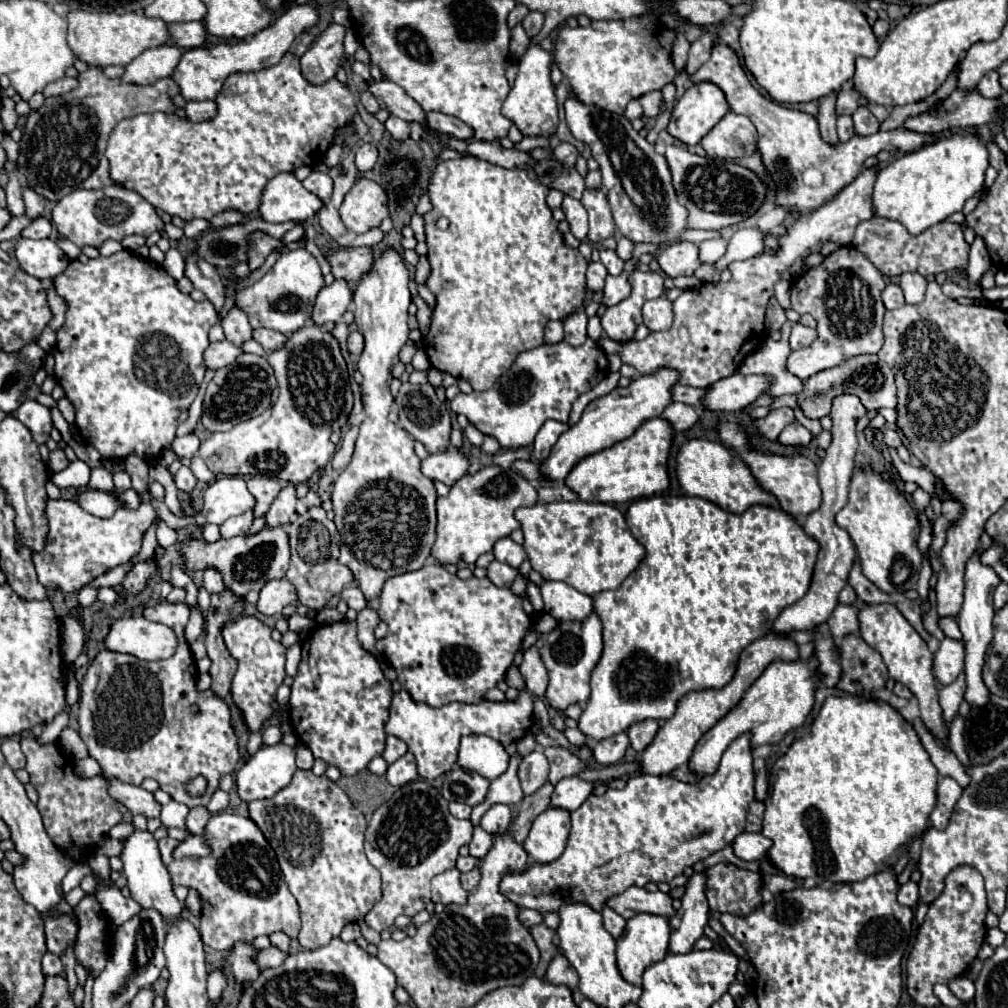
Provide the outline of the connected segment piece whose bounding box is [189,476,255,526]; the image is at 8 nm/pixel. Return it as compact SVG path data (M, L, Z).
M221 476L203 494L203 510L189 518L189 524L223 524L227 518L255 506L255 498L247 492L241 476Z

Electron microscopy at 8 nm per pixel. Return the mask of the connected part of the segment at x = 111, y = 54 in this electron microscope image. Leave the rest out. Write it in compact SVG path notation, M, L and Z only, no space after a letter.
M71 10L67 14L67 42L71 52L89 66L127 66L133 58L137 58L143 50L161 46L169 40L169 32L163 20L139 16L135 12L115 14L115 12L85 12L85 10Z

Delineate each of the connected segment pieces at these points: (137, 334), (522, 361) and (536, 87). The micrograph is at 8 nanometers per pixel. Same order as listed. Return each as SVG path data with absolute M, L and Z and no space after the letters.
M121 250L117 254L111 256L97 256L93 260L87 260L85 264L75 260L67 266L67 270L63 274L59 274L55 280L55 288L57 294L65 300L67 304L67 314L65 314L65 324L57 330L57 344L53 346L53 358L55 358L55 380L63 386L65 396L71 400L73 408L75 408L75 426L81 434L81 438L91 444L103 458L107 460L125 460L129 454L137 454L139 458L143 458L145 462L157 462L159 454L163 450L167 450L175 438L175 430L177 430L177 418L181 414L181 410L187 410L191 406L191 402L195 400L199 386L203 382L205 376L205 368L203 368L203 352L209 346L207 334L209 328L213 324L217 324L217 310L215 306L205 300L205 302L195 302L189 294L181 294L177 290L175 280L155 262L151 260L139 260L135 254L131 254L129 250Z
M587 338L585 344L581 344L577 348L569 346L567 342L541 344L539 348L525 350L525 352L517 354L511 368L501 374L501 378L493 384L493 388L489 388L485 392L471 392L471 394L461 392L449 404L451 404L451 410L455 414L465 414L469 418L469 422L479 432L483 432L485 436L497 438L501 448L521 448L521 446L533 444L533 438L535 438L535 434L539 432L539 428L543 426L545 420L553 418L553 420L559 420L559 422L567 422L569 412L571 412L571 404L581 394L589 392L597 382L601 382L607 376L607 368L609 368L607 354L591 338Z
M531 44L523 58L519 60L519 70L509 96L503 102L503 116L513 120L513 124L523 134L555 134L557 132L557 100L555 88L549 80L549 66L553 56L539 44Z

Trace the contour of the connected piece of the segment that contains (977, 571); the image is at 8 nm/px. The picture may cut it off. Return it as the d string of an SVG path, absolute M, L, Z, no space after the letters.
M977 550L969 562L967 562L967 568L965 568L965 602L959 610L959 628L963 632L963 640L965 640L965 674L967 674L967 692L965 692L965 700L969 704L987 704L989 702L989 690L985 688L983 680L981 680L981 668L983 668L983 660L985 660L985 652L987 652L987 646L989 642L993 640L993 614L995 614L995 608L993 608L993 590L997 588L997 584L1001 582L1001 578L997 576L997 572L983 564L979 560L981 556L981 550Z

